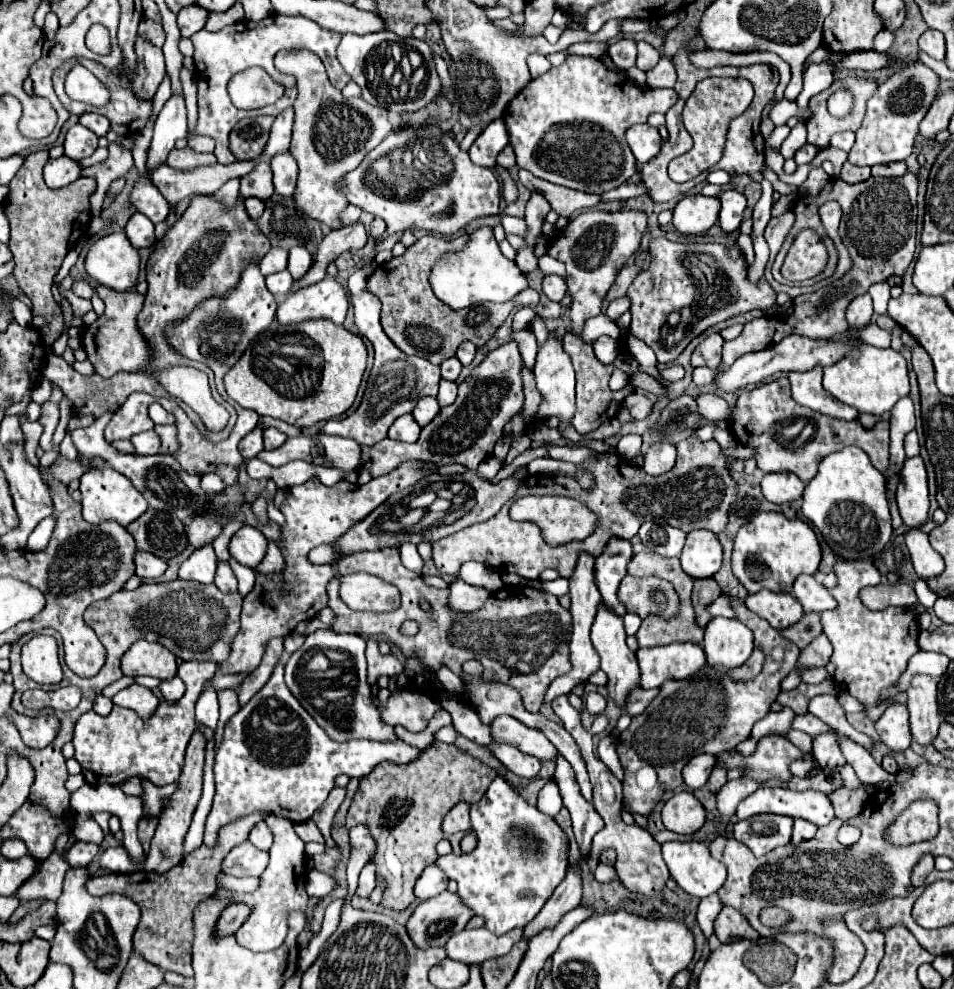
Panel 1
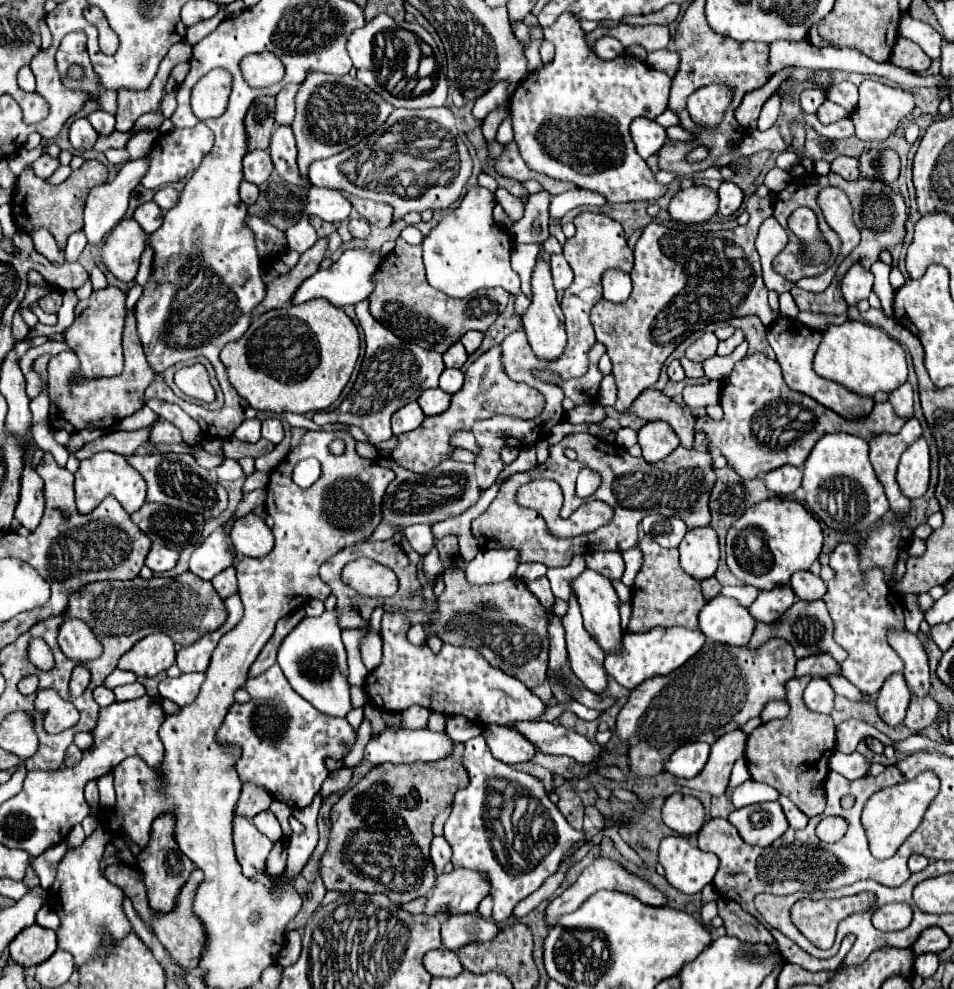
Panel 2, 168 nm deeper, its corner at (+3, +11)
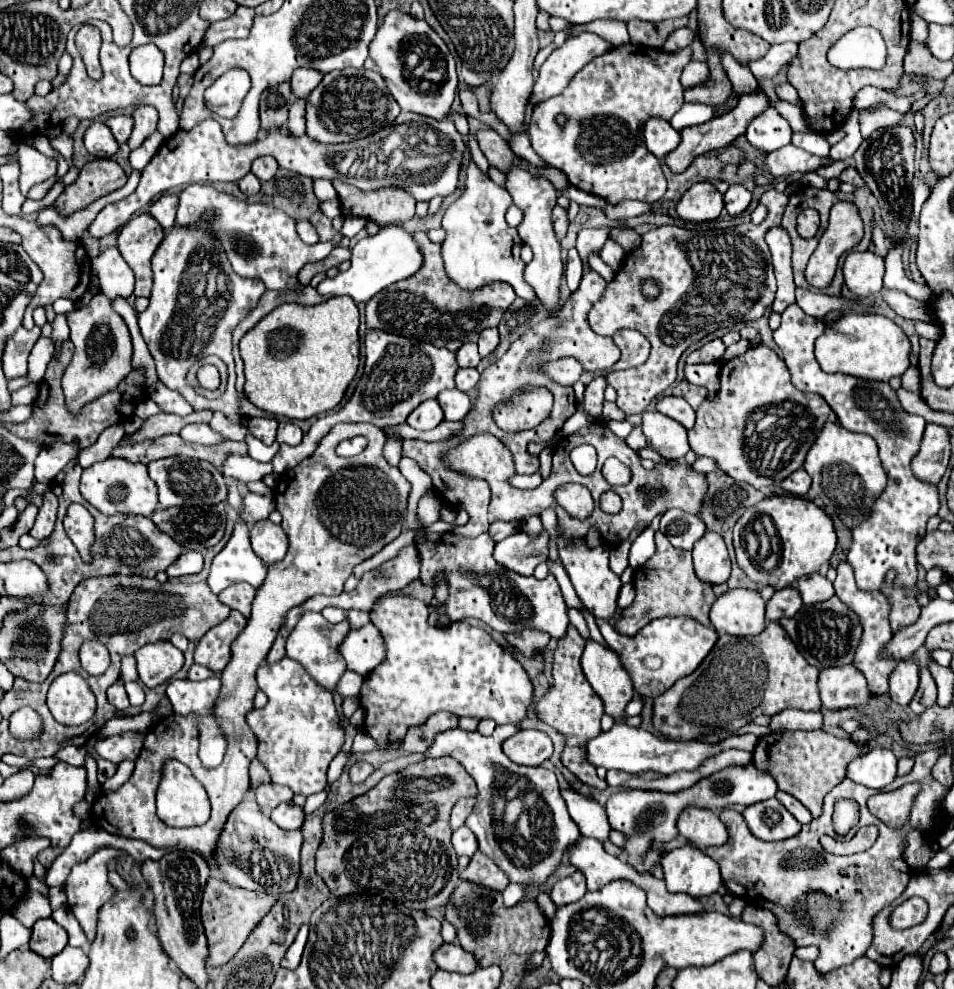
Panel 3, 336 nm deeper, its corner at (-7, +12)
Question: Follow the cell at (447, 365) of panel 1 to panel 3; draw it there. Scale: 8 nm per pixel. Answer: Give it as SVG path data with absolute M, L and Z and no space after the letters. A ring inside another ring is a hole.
M464 344L458 352L456 352L456 358L458 358L458 366L460 368L474 368L478 366L480 362L480 354L478 354L478 346L476 344Z

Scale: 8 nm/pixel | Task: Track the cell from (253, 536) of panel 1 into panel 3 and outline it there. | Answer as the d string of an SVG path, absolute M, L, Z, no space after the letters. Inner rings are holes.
M260 520L250 528L250 544L256 556L260 556L266 564L282 560L288 550L288 538L282 526L270 520Z

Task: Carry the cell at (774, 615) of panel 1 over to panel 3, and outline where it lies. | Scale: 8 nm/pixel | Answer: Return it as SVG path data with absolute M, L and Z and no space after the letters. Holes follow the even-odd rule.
M782 588L774 592L770 602L766 604L766 618L768 620L780 620L780 618L792 618L802 608L802 598L796 588Z

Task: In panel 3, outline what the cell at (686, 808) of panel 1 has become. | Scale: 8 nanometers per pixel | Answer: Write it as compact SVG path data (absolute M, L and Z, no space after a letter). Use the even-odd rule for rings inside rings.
M690 806L680 814L678 832L700 850L708 846L720 846L728 838L726 826L720 822L718 814L698 806Z

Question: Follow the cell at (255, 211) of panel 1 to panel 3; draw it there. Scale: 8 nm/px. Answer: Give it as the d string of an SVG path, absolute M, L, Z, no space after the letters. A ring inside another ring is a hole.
M250 172L238 180L238 188L240 192L244 192L244 196L254 196L260 192L260 180Z

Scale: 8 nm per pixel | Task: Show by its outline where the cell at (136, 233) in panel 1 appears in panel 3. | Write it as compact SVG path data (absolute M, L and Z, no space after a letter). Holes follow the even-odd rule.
M164 194L160 196L152 206L150 206L150 216L168 232L174 226L176 220L176 208L178 208L178 198L176 194Z

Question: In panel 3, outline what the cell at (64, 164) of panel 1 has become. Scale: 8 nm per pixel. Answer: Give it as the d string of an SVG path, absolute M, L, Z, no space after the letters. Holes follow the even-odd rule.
M28 144L18 146L18 162L20 162L20 192L26 196L28 190L52 176L56 176L56 160L40 154Z

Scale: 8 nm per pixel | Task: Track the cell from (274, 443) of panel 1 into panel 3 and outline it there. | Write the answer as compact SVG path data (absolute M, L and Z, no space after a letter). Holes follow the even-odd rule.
M280 422L278 426L278 434L276 434L276 442L284 442L284 444L298 444L302 440L302 430L292 424L292 422Z

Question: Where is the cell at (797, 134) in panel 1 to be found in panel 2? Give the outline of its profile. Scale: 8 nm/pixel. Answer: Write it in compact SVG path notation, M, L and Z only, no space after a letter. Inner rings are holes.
M786 149L784 153L780 153L780 155L778 155L778 161L776 161L776 165L778 165L780 169L788 171L788 173L790 173L792 165L796 165L796 163L800 163L800 157L798 157L792 149Z

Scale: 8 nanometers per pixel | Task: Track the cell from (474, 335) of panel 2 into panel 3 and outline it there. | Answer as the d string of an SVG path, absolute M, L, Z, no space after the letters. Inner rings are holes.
M486 328L482 330L480 338L478 338L478 346L480 346L480 356L488 356L496 346L498 346L498 328Z

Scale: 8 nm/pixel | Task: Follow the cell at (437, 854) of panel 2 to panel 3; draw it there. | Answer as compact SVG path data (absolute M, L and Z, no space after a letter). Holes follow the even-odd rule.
M466 826L458 828L452 834L452 848L456 850L458 856L468 856L468 858L472 858L472 854L478 850L476 842L474 842L474 834L470 834L470 830L466 830Z

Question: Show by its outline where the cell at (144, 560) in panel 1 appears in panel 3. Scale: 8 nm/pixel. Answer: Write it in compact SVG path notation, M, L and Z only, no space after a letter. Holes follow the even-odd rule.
M186 550L184 554L180 554L166 570L168 578L178 578L178 576L186 576L186 574L198 574L202 570L202 554L194 552L194 550Z

